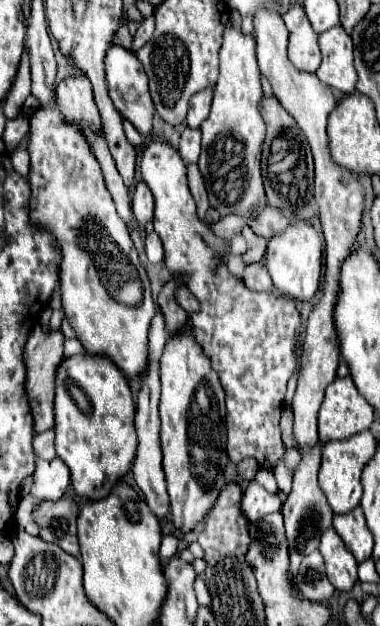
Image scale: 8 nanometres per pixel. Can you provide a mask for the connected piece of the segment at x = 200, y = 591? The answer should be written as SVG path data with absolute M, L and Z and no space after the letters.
M200 575L195 580L194 590L199 605L207 606L211 610L211 596L205 581Z

